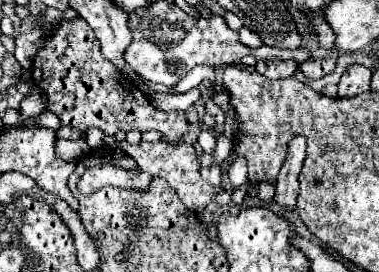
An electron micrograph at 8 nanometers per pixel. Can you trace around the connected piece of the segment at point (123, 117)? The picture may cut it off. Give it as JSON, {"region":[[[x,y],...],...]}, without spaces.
{"region":[[[81,17],[63,19],[55,25],[53,33],[43,39],[39,51],[33,57],[31,75],[35,79],[35,85],[47,95],[47,109],[53,111],[61,119],[63,125],[75,127],[83,133],[93,127],[101,129],[105,135],[115,135],[119,131],[127,133],[127,131],[135,131],[135,129],[145,133],[145,131],[155,129],[161,133],[161,141],[169,143],[169,145],[177,145],[183,139],[183,135],[189,133],[189,121],[185,117],[185,111],[161,111],[161,109],[153,107],[149,97],[137,85],[127,81],[107,59],[103,59],[97,37],[91,33],[91,27]]]}

